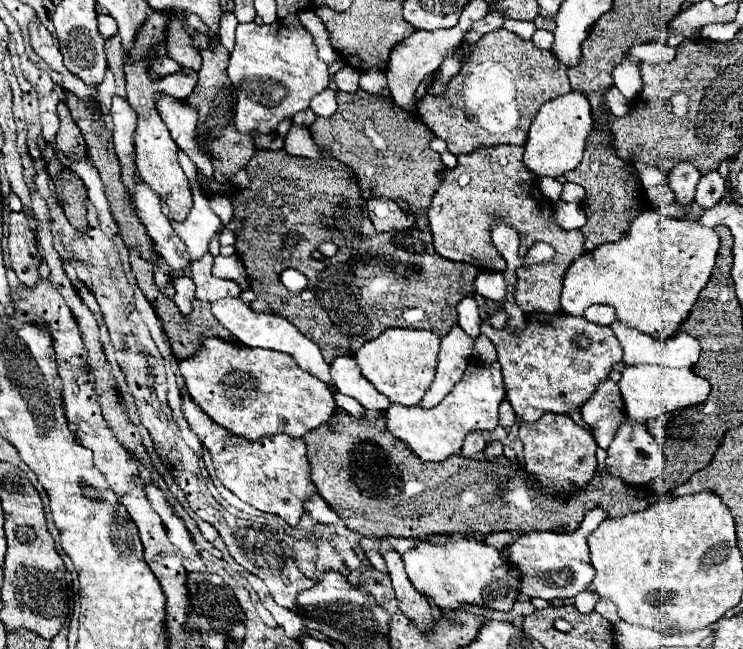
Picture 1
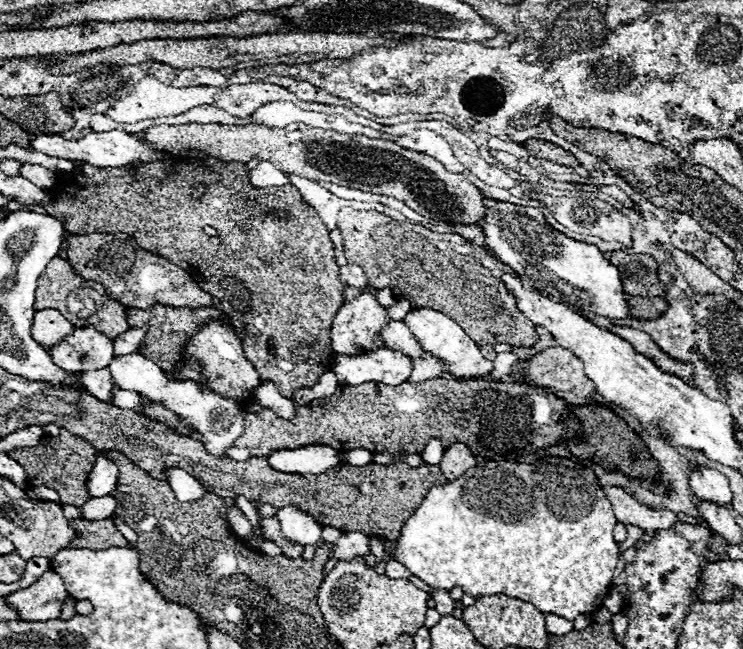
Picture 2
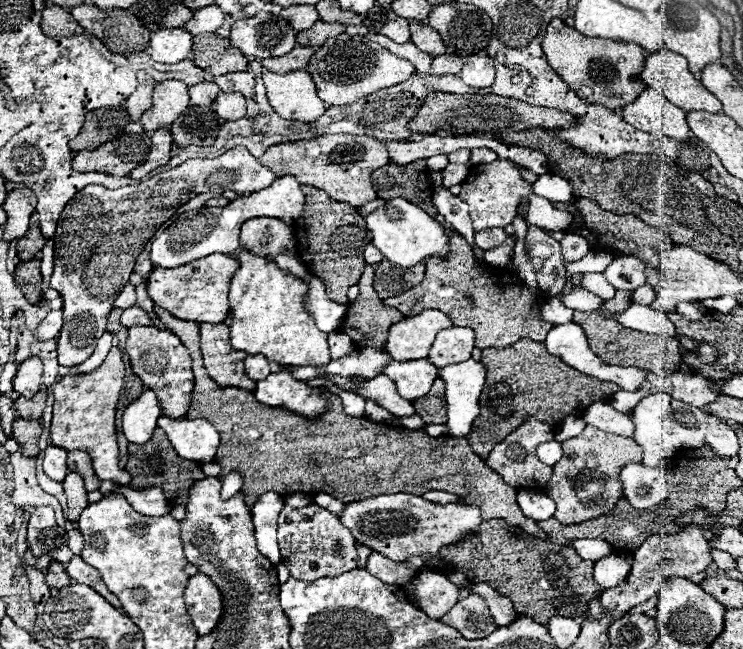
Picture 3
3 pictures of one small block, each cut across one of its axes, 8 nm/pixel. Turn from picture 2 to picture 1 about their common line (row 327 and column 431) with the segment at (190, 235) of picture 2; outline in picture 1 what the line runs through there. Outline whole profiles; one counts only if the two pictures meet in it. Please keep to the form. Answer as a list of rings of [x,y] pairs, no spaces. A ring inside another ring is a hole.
[[[256,150],[256,154],[252,156],[252,160],[248,162],[248,168],[246,168],[246,174],[250,178],[250,186],[248,188],[242,188],[242,190],[234,190],[234,196],[230,198],[232,200],[232,206],[234,206],[234,214],[232,214],[232,220],[238,220],[242,224],[240,230],[236,230],[236,252],[238,252],[238,258],[242,260],[244,268],[246,268],[246,274],[248,274],[248,282],[250,282],[250,288],[256,292],[256,300],[250,304],[250,308],[254,312],[266,312],[266,314],[278,314],[282,318],[286,318],[288,322],[292,322],[308,340],[312,340],[320,350],[322,350],[322,356],[324,360],[330,364],[336,356],[354,356],[356,350],[366,344],[368,340],[374,340],[376,336],[380,336],[380,332],[388,330],[388,328],[416,328],[416,330],[430,330],[430,332],[436,332],[438,338],[446,336],[452,328],[452,324],[456,324],[456,304],[468,294],[468,292],[474,292],[474,278],[478,276],[478,270],[476,266],[472,264],[466,264],[466,262],[454,262],[454,260],[448,260],[444,256],[440,256],[434,246],[432,246],[432,234],[430,232],[422,232],[418,228],[408,228],[408,230],[390,230],[390,232],[374,232],[374,226],[370,222],[370,216],[368,212],[364,210],[364,198],[362,198],[362,192],[360,192],[360,184],[352,172],[352,168],[344,166],[342,162],[336,162],[334,166],[326,166],[326,162],[314,162],[310,158],[302,158],[302,156],[292,156],[288,154],[286,150]],[[316,216],[324,216],[328,220],[328,224],[332,224],[332,240],[336,242],[338,246],[338,252],[332,256],[332,258],[326,258],[318,252],[318,246],[320,238],[328,238],[328,234],[320,232],[320,228],[316,228]],[[294,232],[298,236],[302,236],[302,240],[296,244],[296,246],[286,246],[284,240],[286,236]],[[338,232],[366,232],[364,234],[356,234],[354,238],[346,238],[344,234],[338,234]],[[286,268],[296,268],[300,270],[306,278],[308,278],[308,288],[302,290],[300,294],[292,294],[284,288],[284,284],[280,282],[280,274],[286,270]]]

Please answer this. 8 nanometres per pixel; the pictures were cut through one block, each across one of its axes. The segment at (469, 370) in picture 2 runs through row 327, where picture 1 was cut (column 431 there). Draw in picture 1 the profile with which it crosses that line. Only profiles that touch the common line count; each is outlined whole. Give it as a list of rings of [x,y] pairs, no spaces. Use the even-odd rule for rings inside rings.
[[[472,360],[462,376],[462,380],[452,388],[452,392],[434,408],[422,406],[396,406],[390,404],[386,410],[388,430],[404,440],[416,456],[422,460],[446,460],[462,448],[464,436],[472,430],[494,430],[498,424],[498,404],[504,400],[504,380],[500,364],[488,364],[482,360]]]

